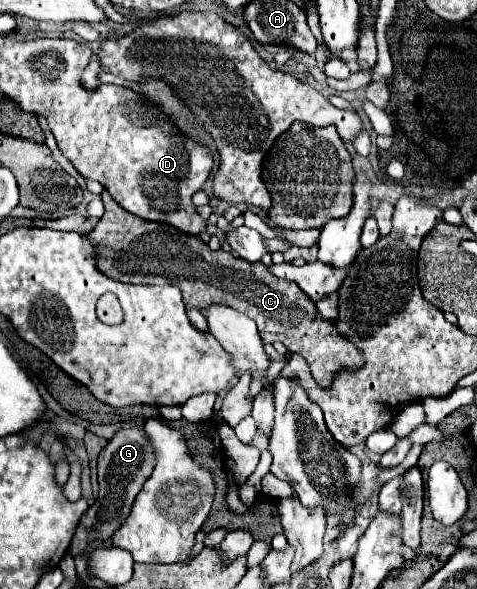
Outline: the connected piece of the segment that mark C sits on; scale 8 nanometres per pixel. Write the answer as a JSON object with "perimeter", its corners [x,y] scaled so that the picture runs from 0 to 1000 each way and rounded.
{"perimeter":[[[218,323],[218,367],[184,397],[201,418],[205,455],[247,475],[277,482],[369,482],[382,492],[390,523],[432,526],[444,516],[482,520],[528,540],[558,584],[587,577],[604,598],[625,598],[642,608],[658,645],[671,659],[692,659],[700,638],[717,628],[751,628],[763,621],[759,598],[738,581],[717,574],[700,547],[671,540],[662,516],[608,475],[579,472],[549,445],[516,445],[482,428],[444,428],[415,401],[369,390],[356,380],[298,374],[264,360]]]}

